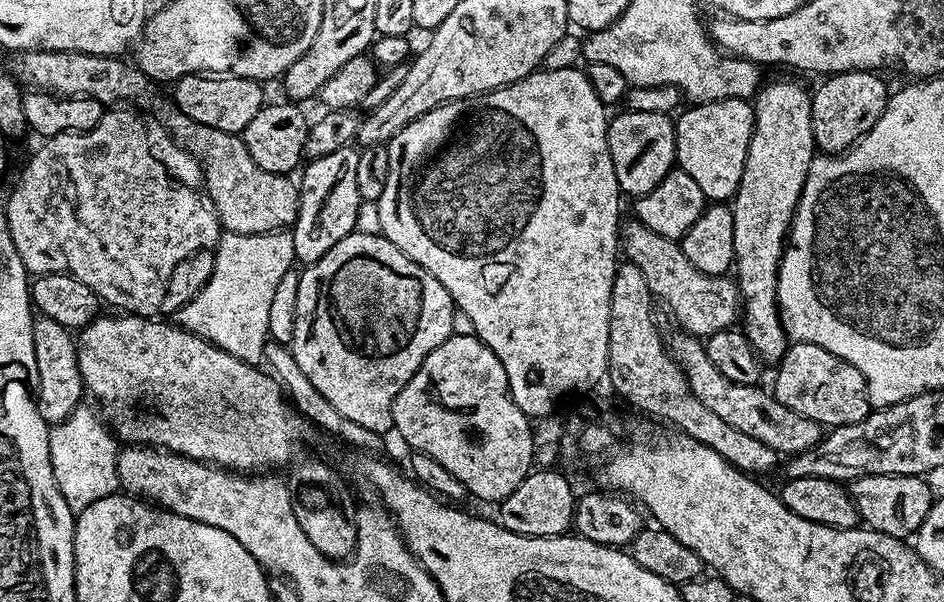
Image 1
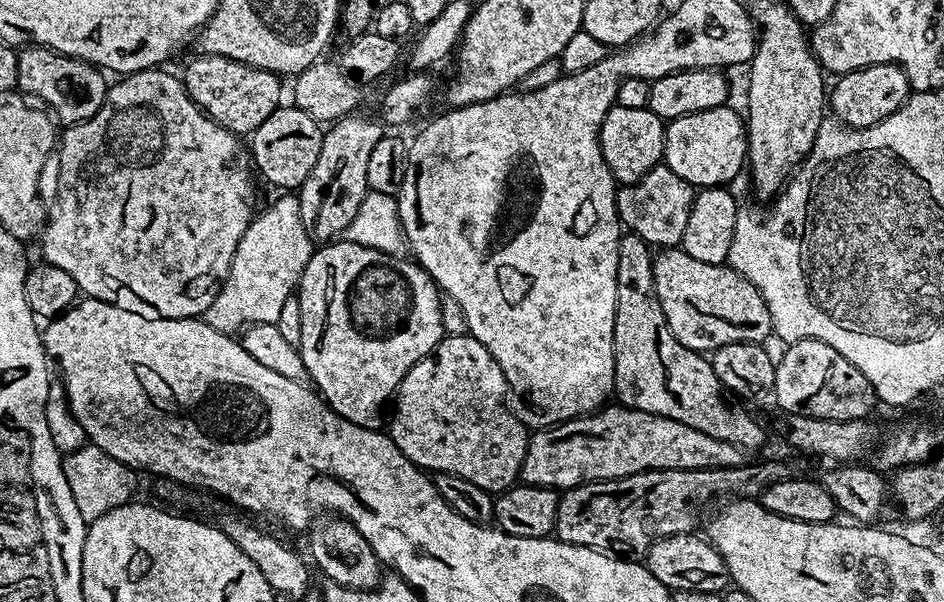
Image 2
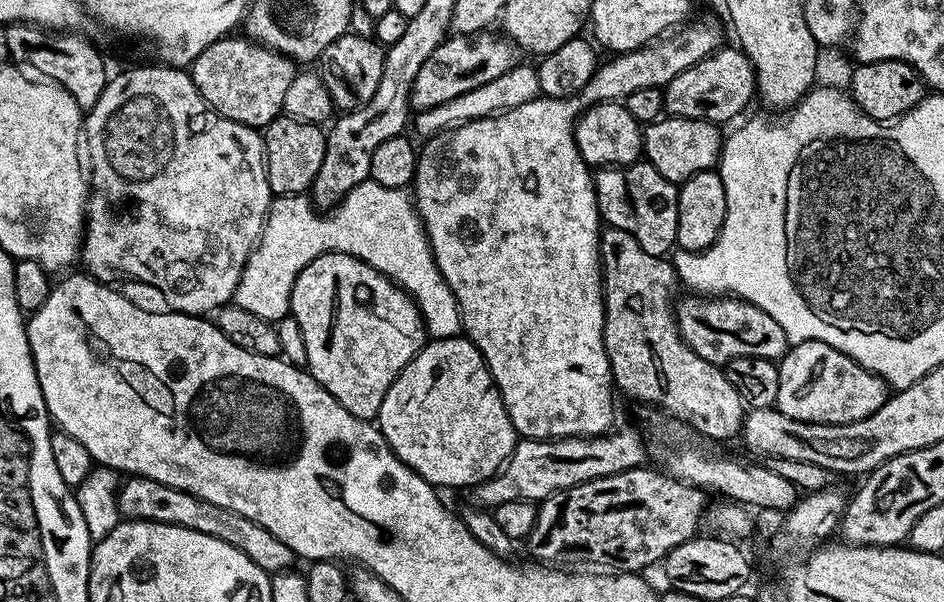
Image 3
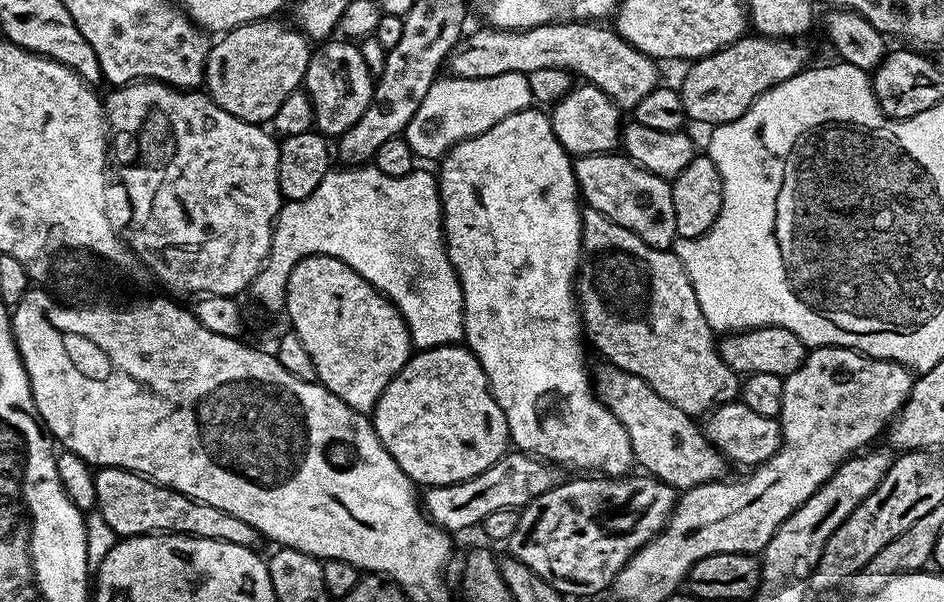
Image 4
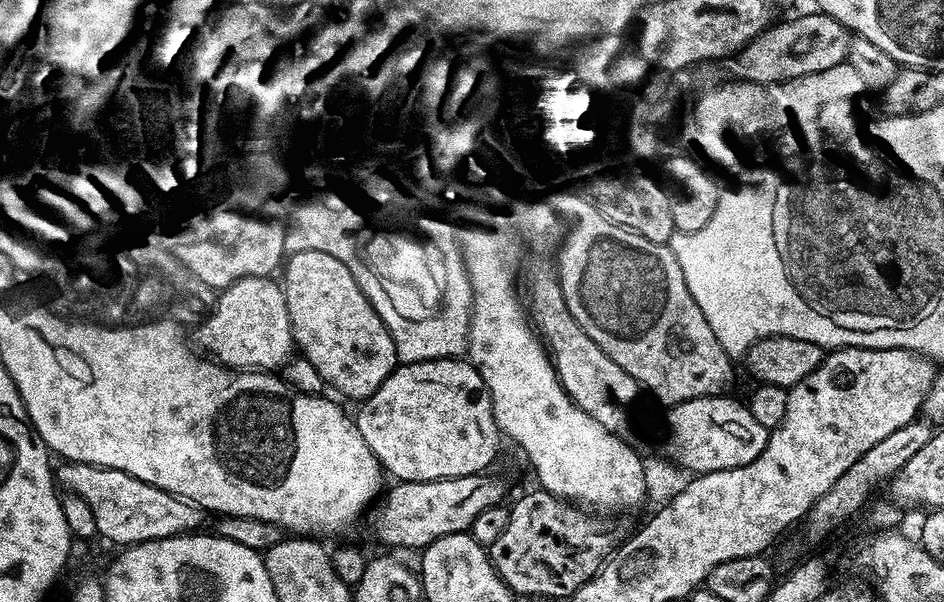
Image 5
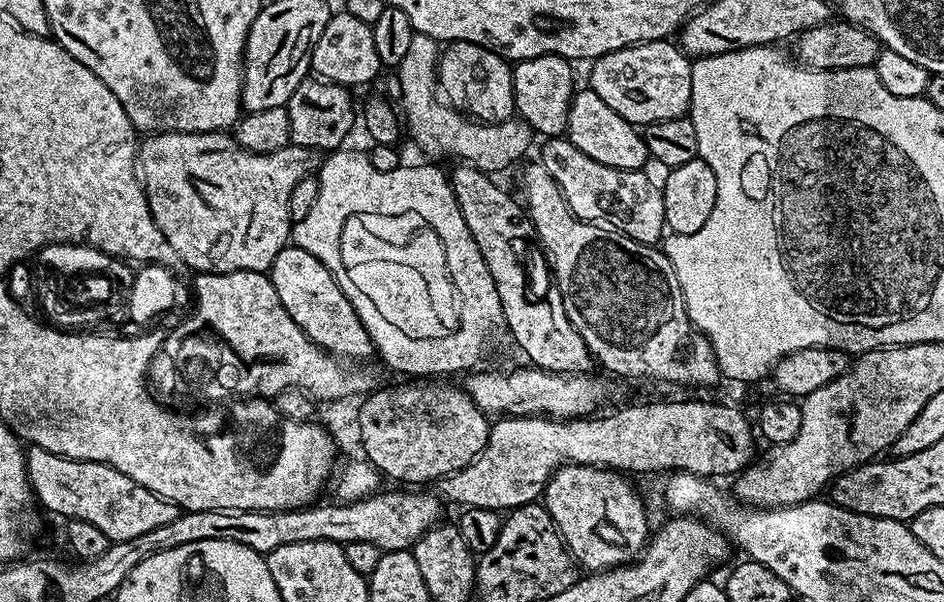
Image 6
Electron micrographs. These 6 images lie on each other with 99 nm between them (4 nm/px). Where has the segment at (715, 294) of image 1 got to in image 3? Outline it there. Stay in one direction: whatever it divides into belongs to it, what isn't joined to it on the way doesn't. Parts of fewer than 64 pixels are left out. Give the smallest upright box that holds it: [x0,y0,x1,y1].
[674,294,790,366]

